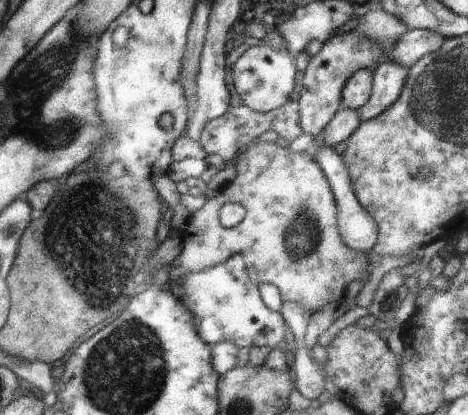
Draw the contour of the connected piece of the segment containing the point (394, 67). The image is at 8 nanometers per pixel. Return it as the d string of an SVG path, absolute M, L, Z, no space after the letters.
M388 59L373 69L371 96L358 110L362 122L380 115L399 98L407 75L405 65Z

